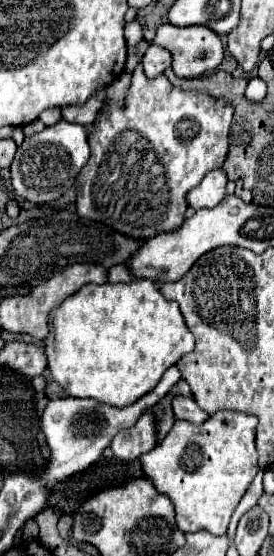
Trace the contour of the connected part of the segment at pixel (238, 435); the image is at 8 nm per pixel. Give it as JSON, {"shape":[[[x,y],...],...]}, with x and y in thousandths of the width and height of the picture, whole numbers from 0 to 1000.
{"shape":[[[796,739],[730,764],[642,754],[599,793],[511,822],[533,858],[628,897],[642,941],[672,959],[723,951],[825,959],[861,908],[942,851],[934,764],[927,746],[869,739]]]}

